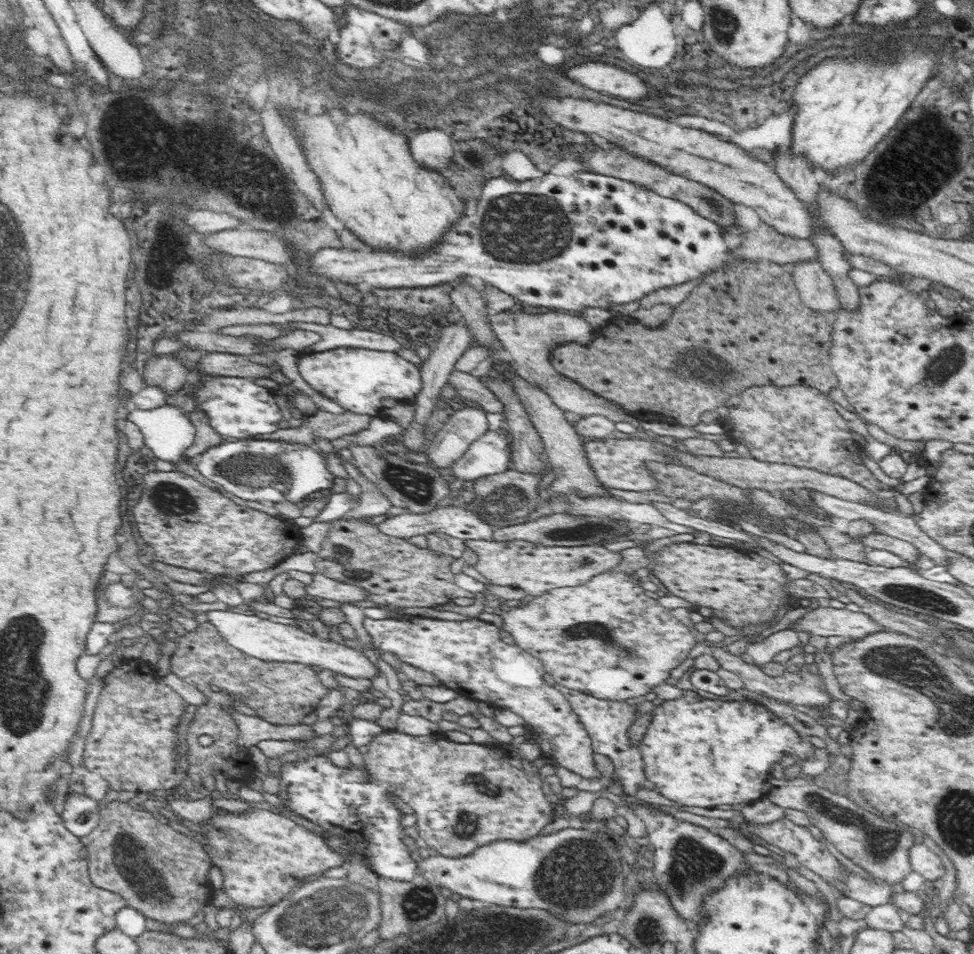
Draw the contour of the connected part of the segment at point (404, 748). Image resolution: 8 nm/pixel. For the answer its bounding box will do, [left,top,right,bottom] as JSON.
[364,730,556,858]

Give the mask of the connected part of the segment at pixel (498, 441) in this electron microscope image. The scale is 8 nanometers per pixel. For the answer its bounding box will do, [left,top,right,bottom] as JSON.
[450,428,511,480]

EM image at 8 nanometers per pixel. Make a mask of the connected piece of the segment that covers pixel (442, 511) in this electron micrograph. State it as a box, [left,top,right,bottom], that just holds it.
[377,506,495,541]

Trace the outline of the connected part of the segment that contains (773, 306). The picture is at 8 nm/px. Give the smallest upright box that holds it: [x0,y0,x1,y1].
[550,266,838,424]

